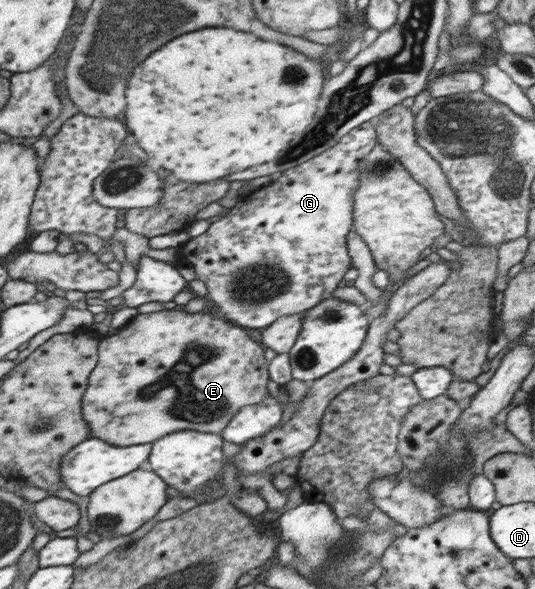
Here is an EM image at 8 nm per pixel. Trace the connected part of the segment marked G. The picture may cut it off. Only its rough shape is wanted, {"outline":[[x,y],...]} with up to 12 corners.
{"outline":[[374,124],[248,192],[176,250],[266,329],[344,286]]}

